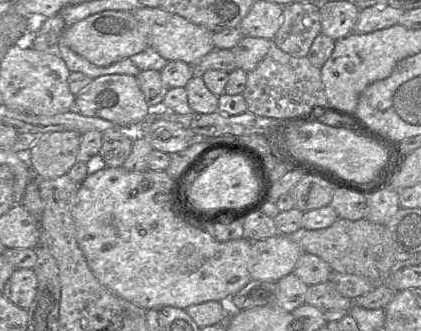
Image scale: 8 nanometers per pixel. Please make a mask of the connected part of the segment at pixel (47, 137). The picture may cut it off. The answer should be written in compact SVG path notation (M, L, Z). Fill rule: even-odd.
M76 131L40 134L26 154L33 174L39 179L55 179L67 174L77 162L81 137Z

